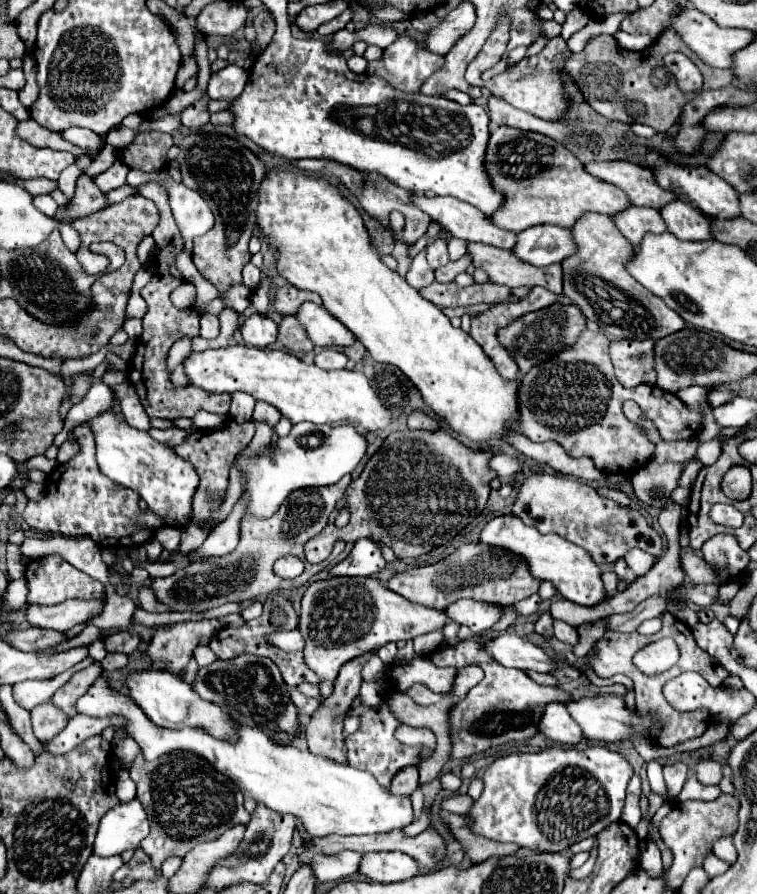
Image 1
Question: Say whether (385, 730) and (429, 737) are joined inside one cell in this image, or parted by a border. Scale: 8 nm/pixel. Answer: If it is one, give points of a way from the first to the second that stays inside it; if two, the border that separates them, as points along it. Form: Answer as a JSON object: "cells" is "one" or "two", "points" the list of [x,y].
{"cells":"two","points":[[402,724],[402,726],[397,728],[395,734],[399,742],[407,746],[424,746],[434,749]]}

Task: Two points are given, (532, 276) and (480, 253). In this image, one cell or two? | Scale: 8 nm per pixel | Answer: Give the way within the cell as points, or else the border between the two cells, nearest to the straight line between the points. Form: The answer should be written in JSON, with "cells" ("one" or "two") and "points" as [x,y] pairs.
{"cells":"one","points":[[505,268]]}

